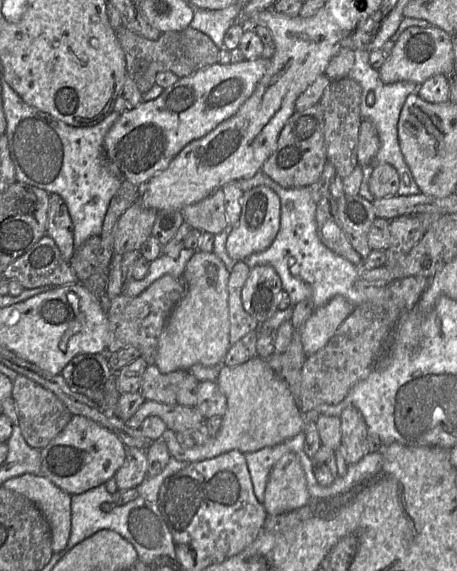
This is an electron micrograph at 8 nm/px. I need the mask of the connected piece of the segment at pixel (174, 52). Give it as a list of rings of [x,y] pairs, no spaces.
[[[124,26],[115,32],[125,54],[126,74],[142,94],[151,89],[160,72],[170,71],[184,78],[218,62],[220,48],[206,34],[190,26],[181,31],[164,32],[157,40],[146,39]]]

